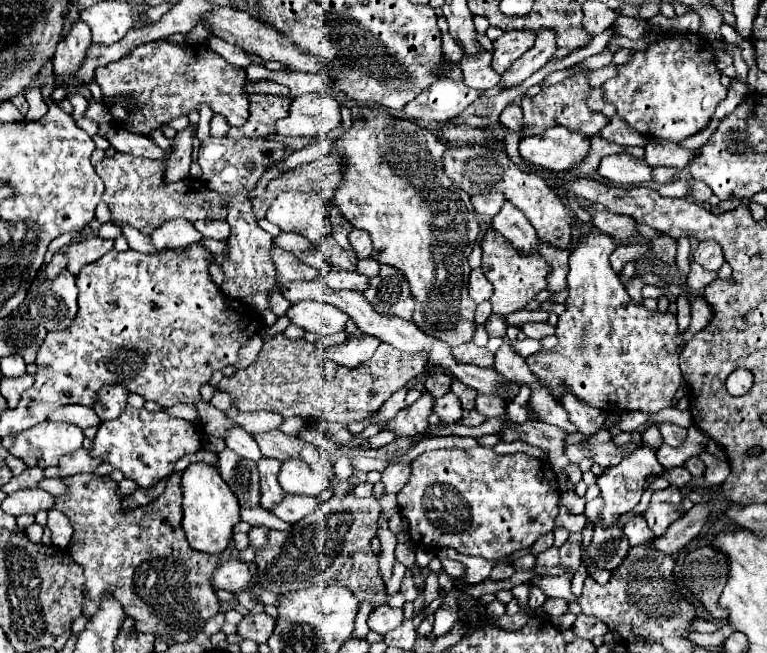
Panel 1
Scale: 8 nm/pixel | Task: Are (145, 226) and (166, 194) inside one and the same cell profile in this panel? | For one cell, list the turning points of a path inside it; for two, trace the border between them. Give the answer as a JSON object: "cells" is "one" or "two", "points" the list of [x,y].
{"cells":"one","points":[[157,212]]}

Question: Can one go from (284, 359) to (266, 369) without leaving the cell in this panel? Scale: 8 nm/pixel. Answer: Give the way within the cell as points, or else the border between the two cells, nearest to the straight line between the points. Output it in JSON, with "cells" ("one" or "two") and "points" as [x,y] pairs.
{"cells":"one","points":[[277,369]]}

